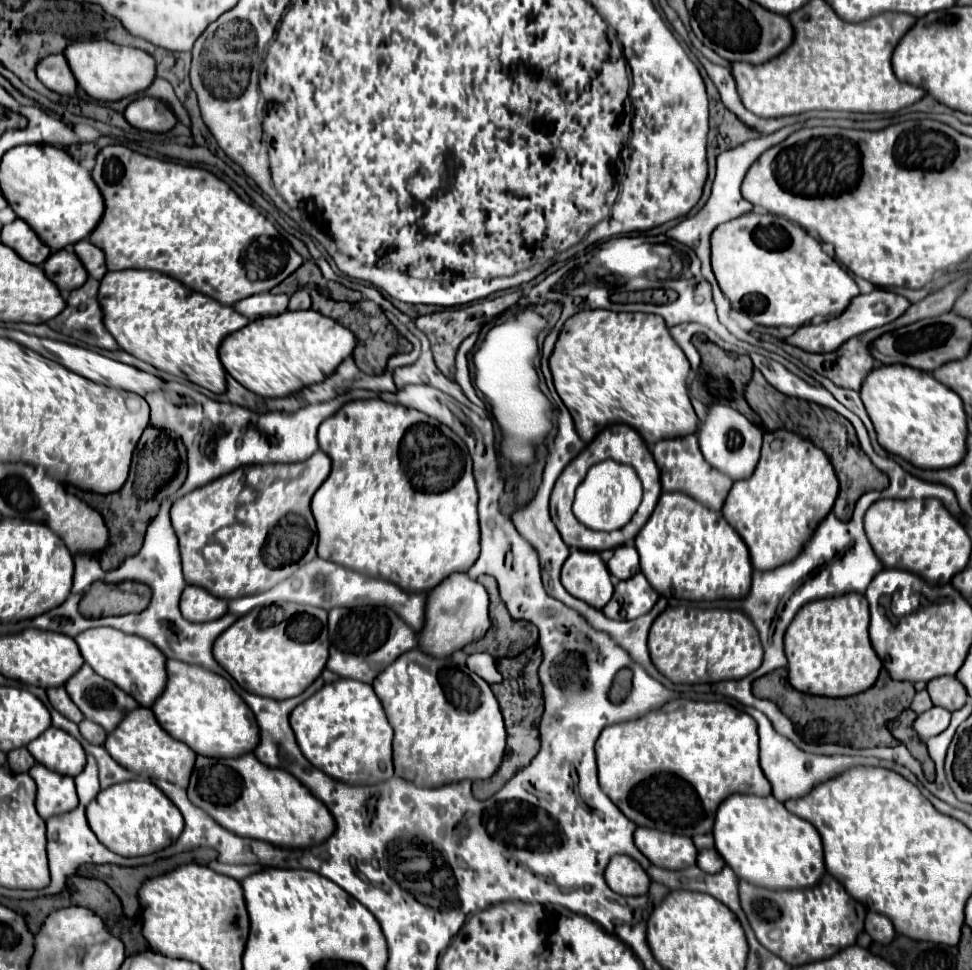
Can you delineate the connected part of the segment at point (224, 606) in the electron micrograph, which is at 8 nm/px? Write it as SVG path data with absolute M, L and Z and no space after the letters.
M186 586L180 598L180 610L190 622L210 622L228 612L228 602L208 594L200 586Z

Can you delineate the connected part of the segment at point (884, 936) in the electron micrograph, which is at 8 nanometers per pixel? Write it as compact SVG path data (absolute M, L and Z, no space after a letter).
M870 912L870 914L866 916L866 932L872 936L872 940L882 942L882 944L892 942L892 938L894 938L894 934L896 934L892 922L890 922L886 916L876 914L876 912Z

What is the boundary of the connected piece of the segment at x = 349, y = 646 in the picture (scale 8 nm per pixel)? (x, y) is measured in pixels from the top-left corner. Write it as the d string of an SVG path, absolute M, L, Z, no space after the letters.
M388 606L332 608L328 612L330 658L326 668L342 678L354 678L370 684L400 654L418 646L414 630Z

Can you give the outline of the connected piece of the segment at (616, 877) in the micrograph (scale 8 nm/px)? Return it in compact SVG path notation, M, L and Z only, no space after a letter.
M622 854L610 858L604 878L606 884L622 896L642 896L648 892L650 884L650 878L644 872L644 868L636 860Z

